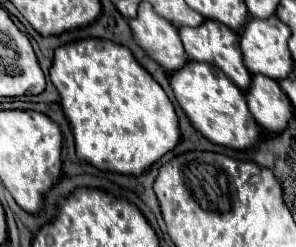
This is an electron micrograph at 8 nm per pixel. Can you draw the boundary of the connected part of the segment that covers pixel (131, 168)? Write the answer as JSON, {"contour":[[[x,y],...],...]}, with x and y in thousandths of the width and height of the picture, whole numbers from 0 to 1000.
{"contour":[[[284,158],[209,182],[182,206],[169,320],[209,393],[209,441],[243,506],[257,628],[324,684],[378,700],[392,692],[412,709],[480,709],[608,571],[601,466],[581,409],[419,182],[378,174],[365,158]]]}

